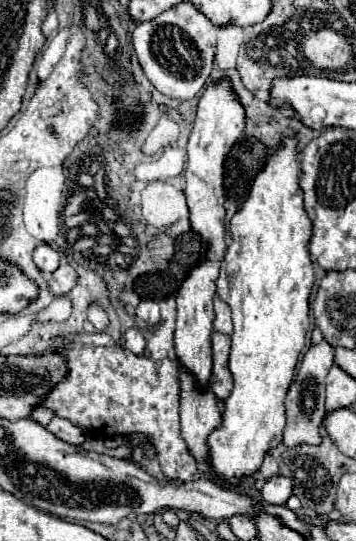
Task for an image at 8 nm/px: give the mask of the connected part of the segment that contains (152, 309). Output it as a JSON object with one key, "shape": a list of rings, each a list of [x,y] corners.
{"shape":[[[143,300],[136,307],[136,317],[142,319],[146,325],[160,323],[160,306],[156,300]]]}

